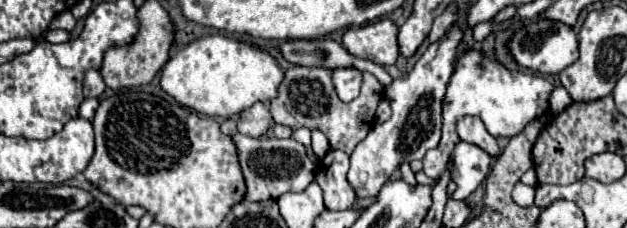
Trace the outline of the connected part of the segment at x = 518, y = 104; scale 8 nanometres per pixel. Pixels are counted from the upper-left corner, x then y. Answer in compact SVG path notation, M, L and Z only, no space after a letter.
M468 49L456 63L456 69L448 81L446 95L442 101L442 139L440 145L432 151L428 151L422 159L426 177L438 179L446 163L450 159L450 153L454 145L458 143L456 123L466 115L478 115L486 127L486 131L492 137L514 137L534 121L538 115L548 111L548 93L552 93L552 83L548 83L544 77L522 73L522 71L510 71L504 65L500 65L496 59L486 57L478 49Z

